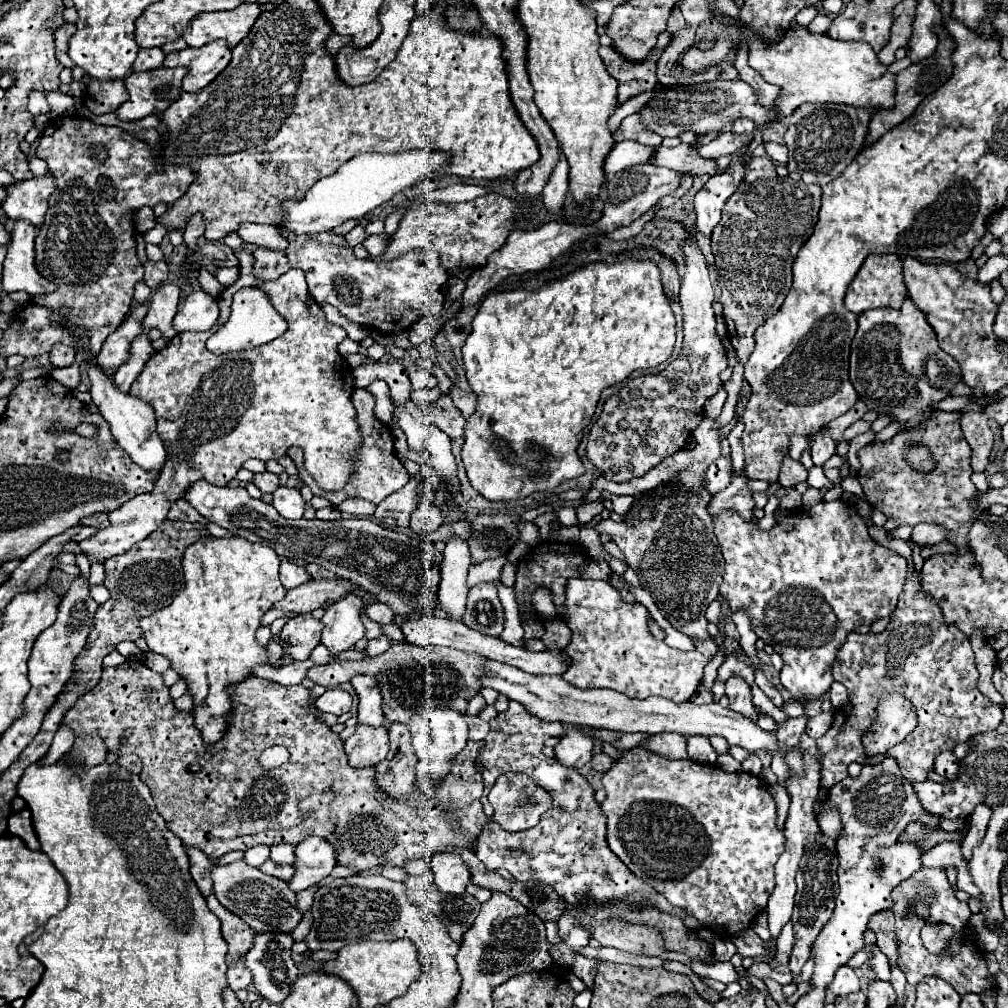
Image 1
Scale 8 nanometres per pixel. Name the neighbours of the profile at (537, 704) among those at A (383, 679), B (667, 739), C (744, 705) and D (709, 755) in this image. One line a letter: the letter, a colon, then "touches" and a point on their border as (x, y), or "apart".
A: touches (478, 681)
B: touches (669, 731)
C: touches (742, 714)
D: touches (699, 734)

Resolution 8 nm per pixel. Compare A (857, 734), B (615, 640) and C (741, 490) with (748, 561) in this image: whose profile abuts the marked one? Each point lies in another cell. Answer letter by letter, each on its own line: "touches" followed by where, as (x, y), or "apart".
A: touches (836, 655)
B: apart
C: touches (734, 512)

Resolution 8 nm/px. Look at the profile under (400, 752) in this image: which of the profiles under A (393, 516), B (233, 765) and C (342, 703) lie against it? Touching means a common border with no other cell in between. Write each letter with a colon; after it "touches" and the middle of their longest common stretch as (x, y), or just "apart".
A: apart
B: touches (388, 794)
C: apart

